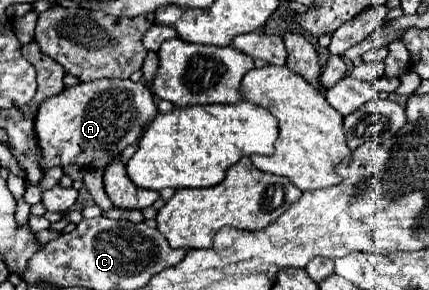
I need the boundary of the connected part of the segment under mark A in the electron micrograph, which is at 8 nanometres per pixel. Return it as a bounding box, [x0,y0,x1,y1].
[36,79,158,169]

